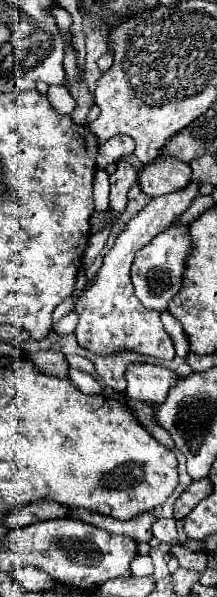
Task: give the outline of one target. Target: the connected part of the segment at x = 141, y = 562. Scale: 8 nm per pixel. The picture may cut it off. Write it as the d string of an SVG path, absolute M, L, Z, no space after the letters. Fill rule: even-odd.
M135 556L131 562L131 574L133 576L151 576L153 574L153 562L149 556Z

